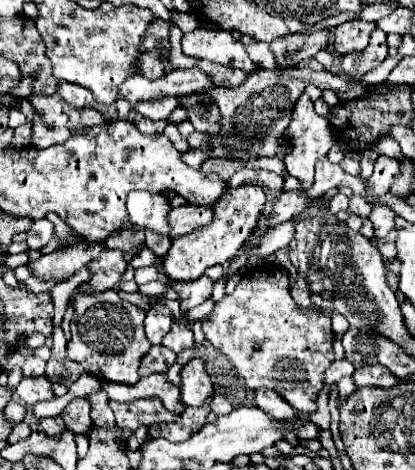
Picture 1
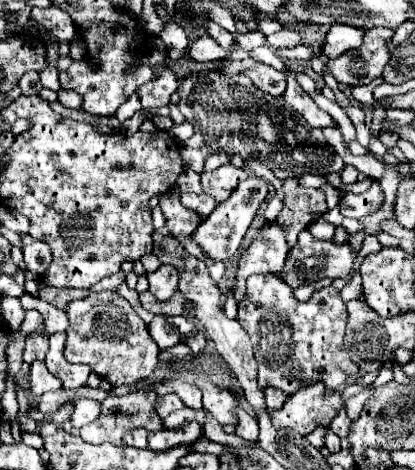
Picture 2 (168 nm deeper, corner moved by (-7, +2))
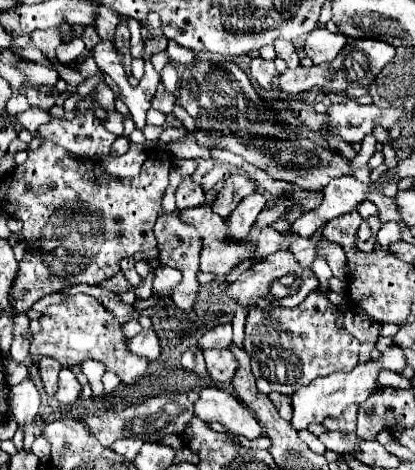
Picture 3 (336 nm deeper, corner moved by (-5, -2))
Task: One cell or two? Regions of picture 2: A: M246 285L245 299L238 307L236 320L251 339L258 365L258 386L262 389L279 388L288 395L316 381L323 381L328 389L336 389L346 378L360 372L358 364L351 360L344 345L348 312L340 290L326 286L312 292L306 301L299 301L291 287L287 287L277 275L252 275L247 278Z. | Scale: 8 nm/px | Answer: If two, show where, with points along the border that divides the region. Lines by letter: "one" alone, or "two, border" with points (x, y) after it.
A: one

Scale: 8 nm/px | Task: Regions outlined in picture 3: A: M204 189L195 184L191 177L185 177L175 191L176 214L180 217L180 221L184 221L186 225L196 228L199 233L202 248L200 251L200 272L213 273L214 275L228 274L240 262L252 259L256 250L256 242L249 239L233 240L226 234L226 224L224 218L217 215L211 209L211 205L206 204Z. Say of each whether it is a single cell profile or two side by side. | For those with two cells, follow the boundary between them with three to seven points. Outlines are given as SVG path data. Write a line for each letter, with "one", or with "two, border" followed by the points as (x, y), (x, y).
A: two, border (205, 204), (191, 207), (177, 209)

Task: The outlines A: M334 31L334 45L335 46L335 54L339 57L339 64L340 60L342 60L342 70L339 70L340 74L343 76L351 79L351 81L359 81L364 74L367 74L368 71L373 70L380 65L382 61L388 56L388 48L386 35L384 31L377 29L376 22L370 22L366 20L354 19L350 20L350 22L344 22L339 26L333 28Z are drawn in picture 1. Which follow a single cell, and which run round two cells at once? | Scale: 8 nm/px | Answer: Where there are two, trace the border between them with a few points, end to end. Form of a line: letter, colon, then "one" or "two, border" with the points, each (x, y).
A: two, border (376, 28), (370, 34), (367, 44), (362, 49), (352, 50), (338, 56)

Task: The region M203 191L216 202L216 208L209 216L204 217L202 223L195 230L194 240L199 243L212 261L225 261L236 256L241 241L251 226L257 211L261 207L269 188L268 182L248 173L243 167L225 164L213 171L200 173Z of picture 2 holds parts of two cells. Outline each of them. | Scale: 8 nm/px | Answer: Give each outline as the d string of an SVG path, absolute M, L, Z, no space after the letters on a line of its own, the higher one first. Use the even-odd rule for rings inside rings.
M228 163L213 171L202 171L200 182L204 193L209 194L216 204L221 204L230 199L232 192L238 188L242 180L247 179L248 175L249 173L243 167L238 168Z
M253 174L248 175L246 180L235 188L230 199L221 204L216 204L209 216L204 217L202 223L195 230L194 240L199 243L205 253L212 261L225 261L236 256L237 250L241 246L241 241L251 226L257 211L261 207L268 195L268 182Z

